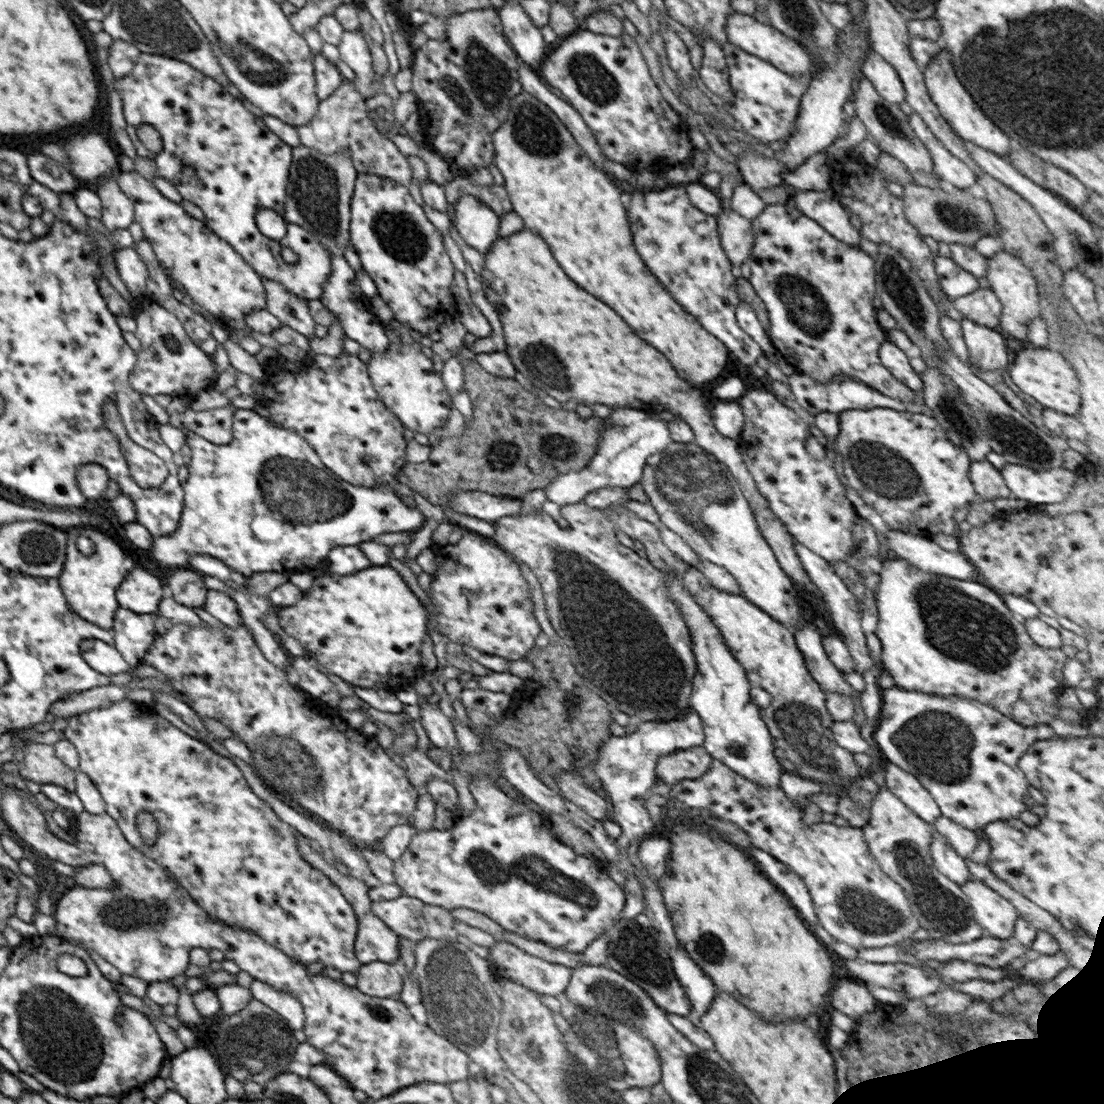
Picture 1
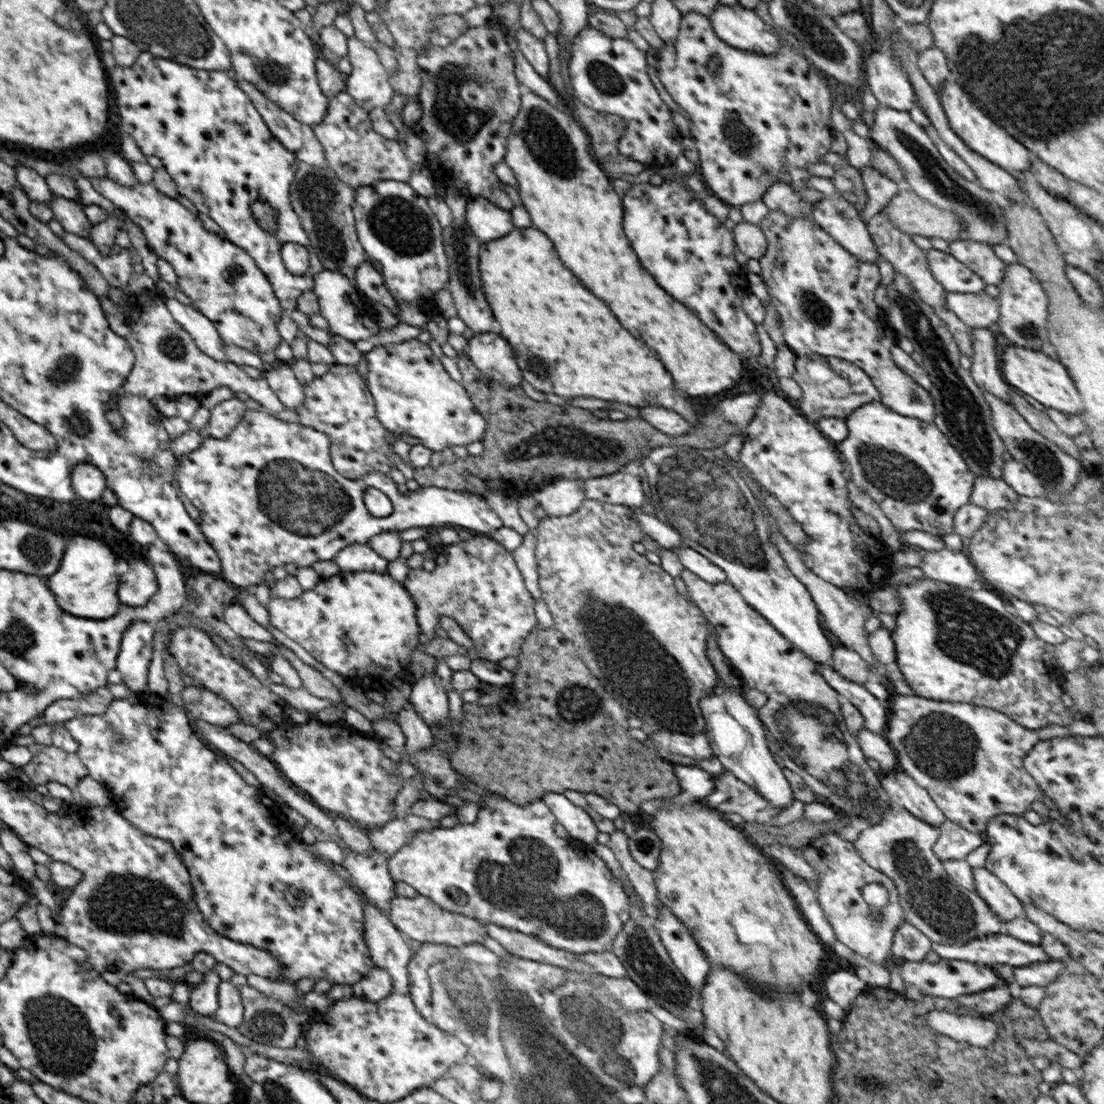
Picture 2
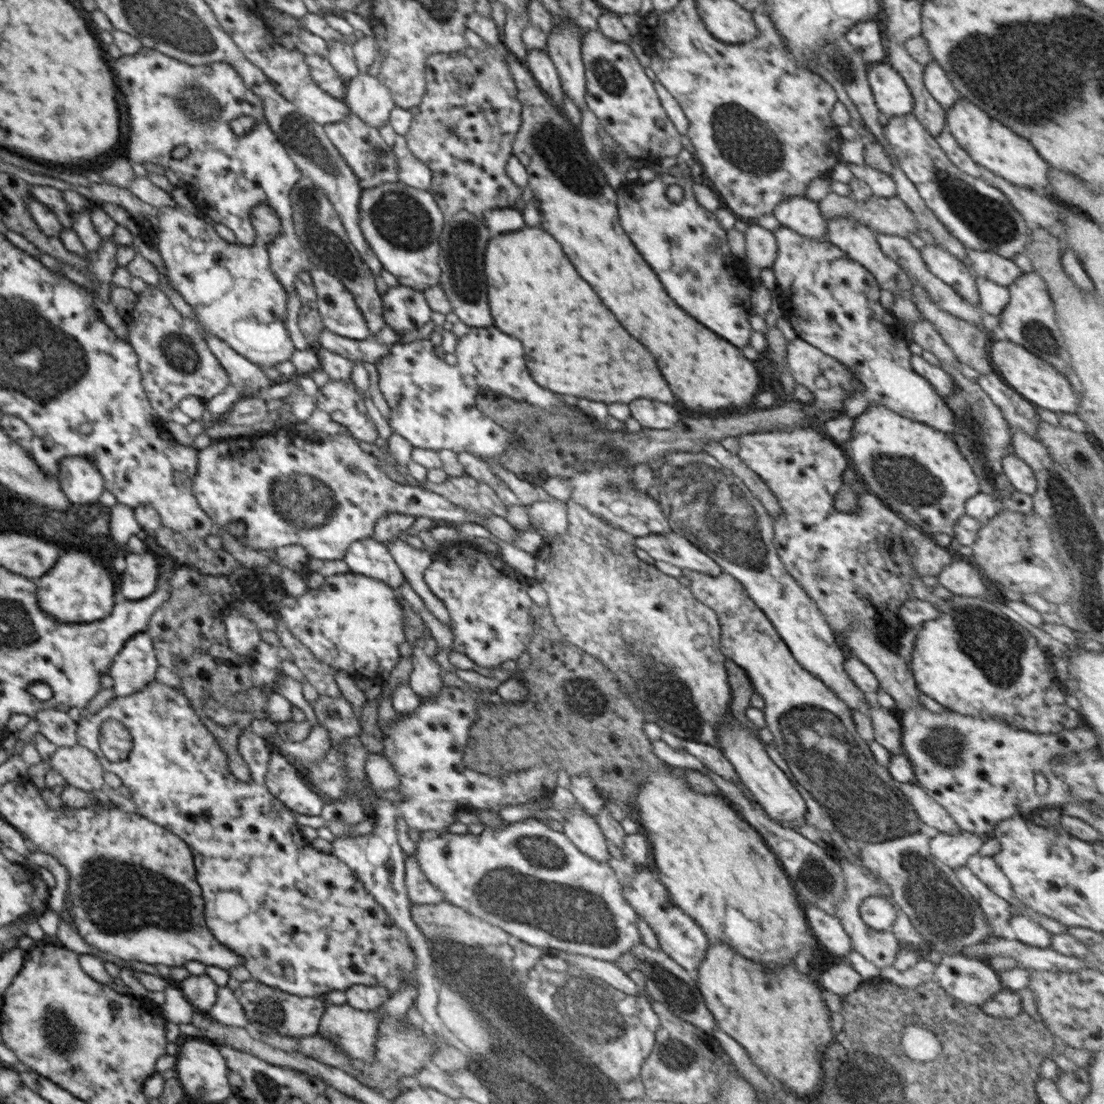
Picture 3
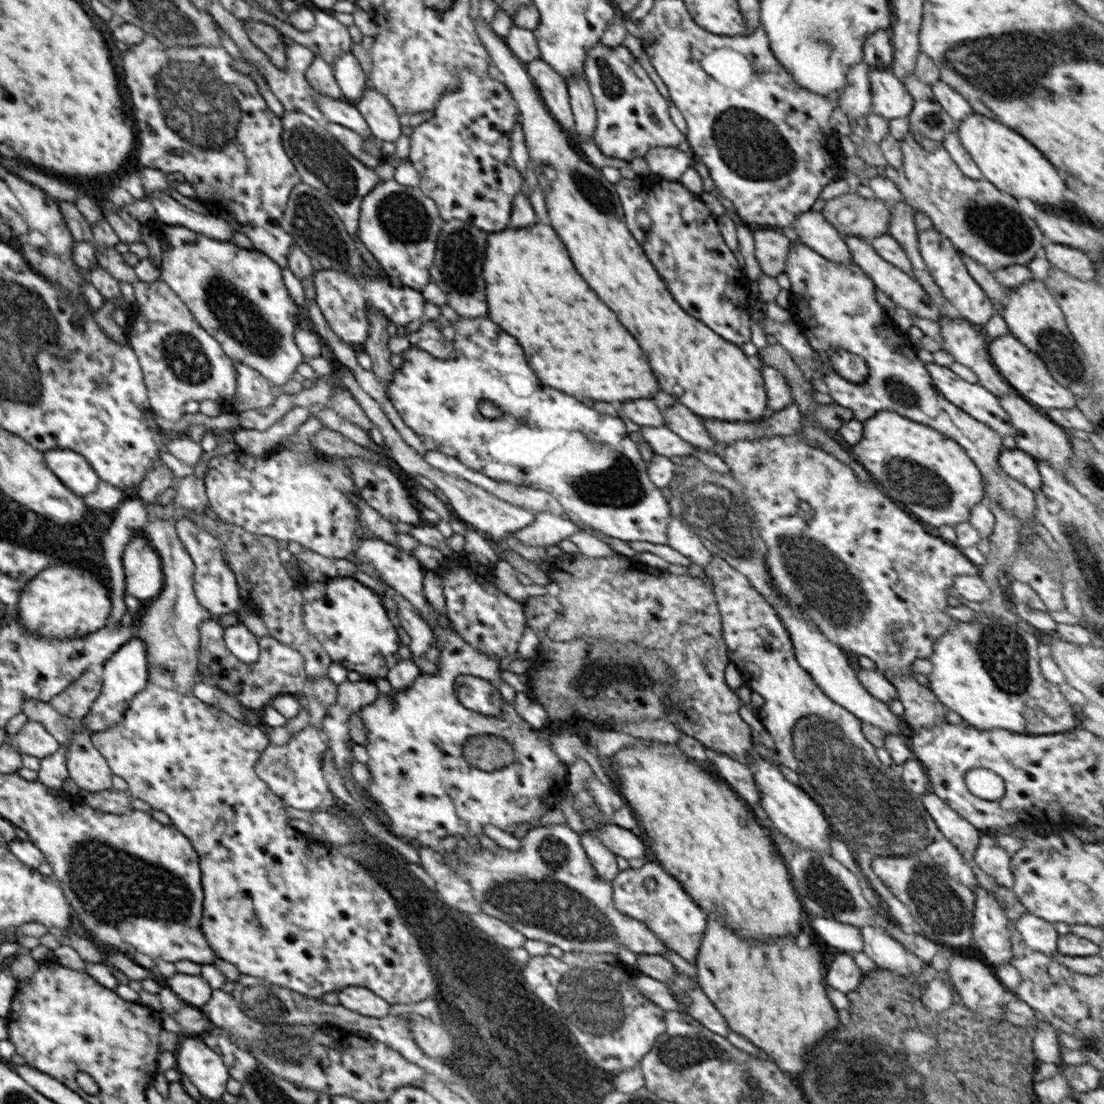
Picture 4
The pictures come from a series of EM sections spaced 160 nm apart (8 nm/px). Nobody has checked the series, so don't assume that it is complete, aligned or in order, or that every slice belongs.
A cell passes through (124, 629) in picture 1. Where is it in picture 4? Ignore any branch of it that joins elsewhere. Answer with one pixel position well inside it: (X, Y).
(127, 672)

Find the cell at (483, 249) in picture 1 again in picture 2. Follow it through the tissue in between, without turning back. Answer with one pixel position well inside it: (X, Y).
(489, 223)

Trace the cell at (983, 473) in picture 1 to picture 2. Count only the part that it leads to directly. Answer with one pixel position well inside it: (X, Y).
(989, 493)

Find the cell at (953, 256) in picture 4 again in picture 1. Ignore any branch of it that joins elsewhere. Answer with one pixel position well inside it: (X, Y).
(956, 283)

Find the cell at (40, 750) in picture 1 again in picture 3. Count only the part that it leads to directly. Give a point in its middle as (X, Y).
(79, 766)

